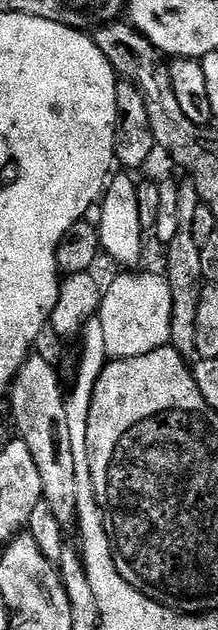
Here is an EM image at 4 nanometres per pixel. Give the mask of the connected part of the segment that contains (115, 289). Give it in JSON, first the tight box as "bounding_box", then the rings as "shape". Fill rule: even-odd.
{"bounding_box":[99,273,172,360],"shape":[[[121,273],[110,287],[104,288],[101,297],[99,318],[103,325],[103,345],[106,356],[110,360],[143,357],[143,353],[151,353],[155,349],[169,343],[171,333],[172,285],[164,274],[133,275],[137,273]]]}

